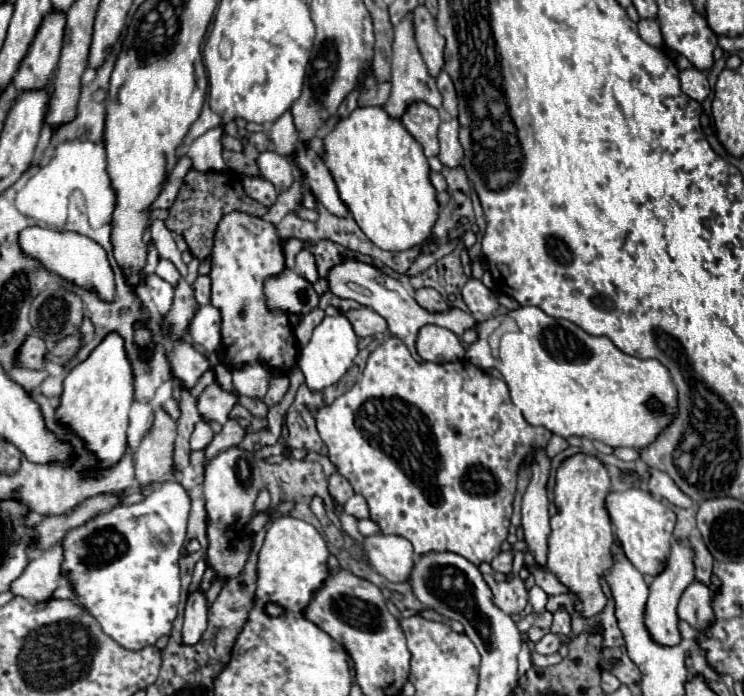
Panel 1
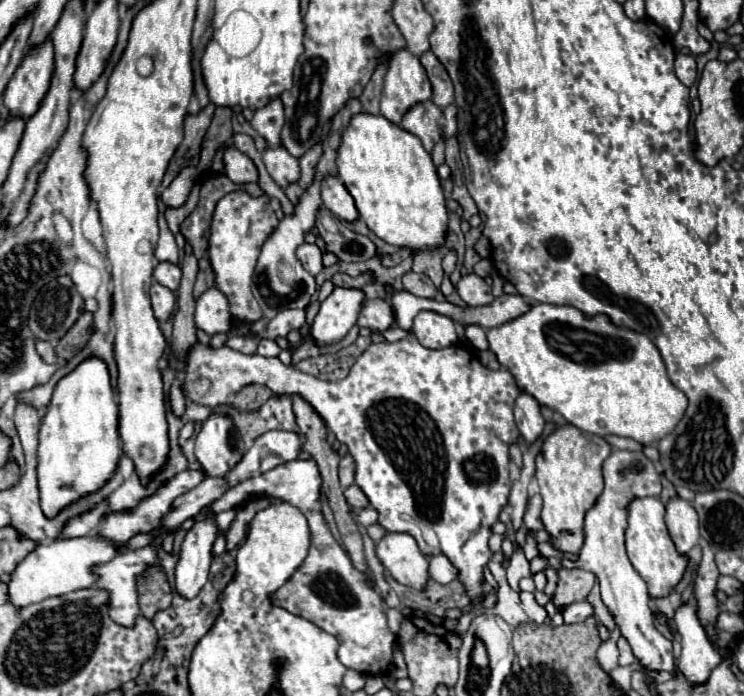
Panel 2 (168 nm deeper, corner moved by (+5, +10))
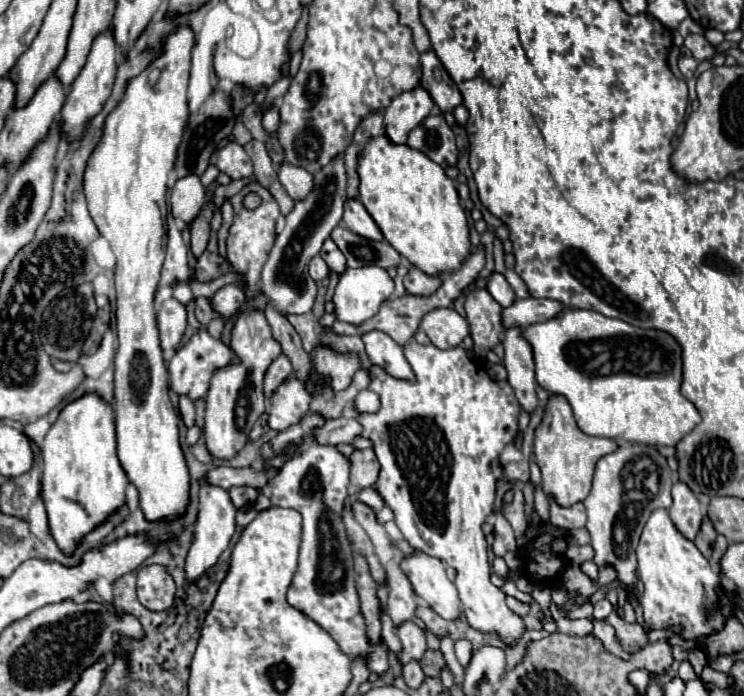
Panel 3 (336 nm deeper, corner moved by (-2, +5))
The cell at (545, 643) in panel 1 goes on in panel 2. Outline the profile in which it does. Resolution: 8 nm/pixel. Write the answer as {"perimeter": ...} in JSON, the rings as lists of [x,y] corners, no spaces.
{"perimeter":[[[581,600],[581,602],[571,604],[571,606],[565,610],[565,614],[563,614],[563,618],[565,618],[567,624],[583,622],[583,620],[589,618],[589,616],[593,616],[593,606],[591,606],[587,600]]]}

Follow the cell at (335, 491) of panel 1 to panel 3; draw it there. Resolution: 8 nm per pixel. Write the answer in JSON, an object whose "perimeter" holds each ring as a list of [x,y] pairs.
{"perimeter":[[[364,449],[364,451],[354,451],[350,457],[350,485],[348,485],[348,495],[354,497],[358,495],[362,489],[372,487],[378,479],[378,459],[374,455],[372,449]]]}

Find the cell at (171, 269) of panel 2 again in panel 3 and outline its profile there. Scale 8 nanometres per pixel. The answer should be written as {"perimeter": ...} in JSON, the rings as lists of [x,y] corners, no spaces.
{"perimeter":[[[186,281],[174,283],[174,297],[176,297],[180,303],[184,303],[184,305],[194,299],[194,295],[192,295],[192,291],[190,291],[190,287],[188,287]]]}

